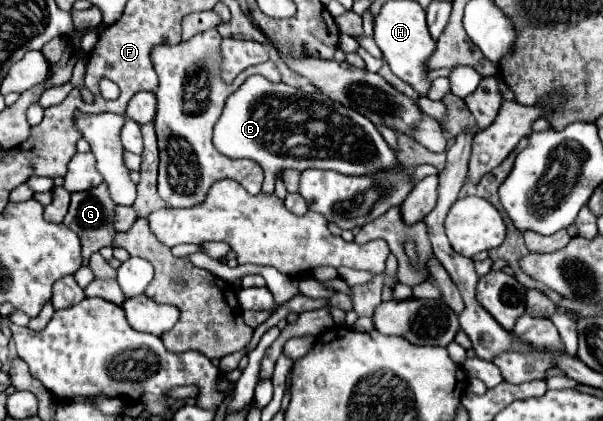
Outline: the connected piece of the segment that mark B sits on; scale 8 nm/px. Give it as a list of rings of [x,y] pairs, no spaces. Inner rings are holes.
[[[251,76],[227,98],[225,110],[215,124],[215,148],[227,158],[251,158],[263,172],[263,194],[275,188],[275,172],[295,168],[327,168],[341,174],[373,174],[377,170],[399,166],[397,156],[377,132],[377,128],[359,112],[341,106],[321,94],[305,94],[283,82],[273,84],[263,76]]]

